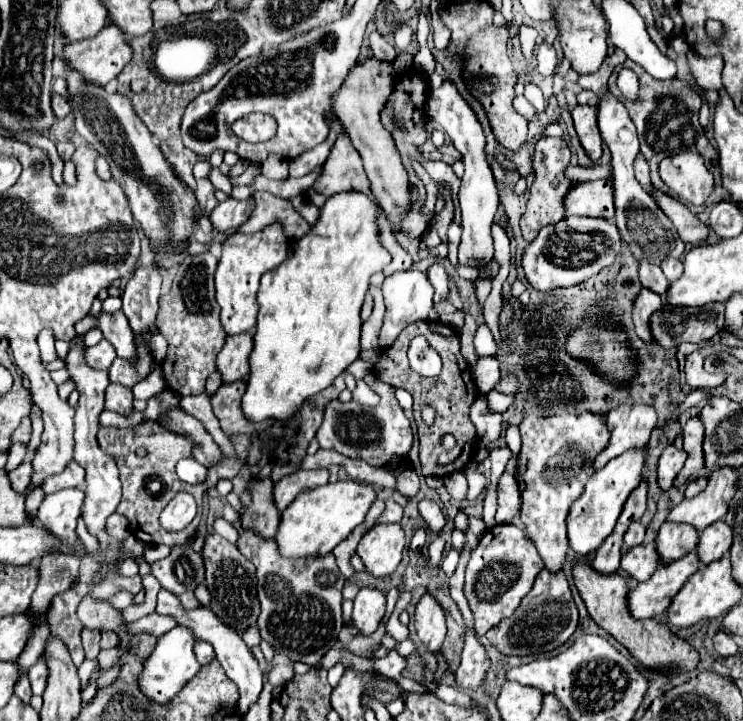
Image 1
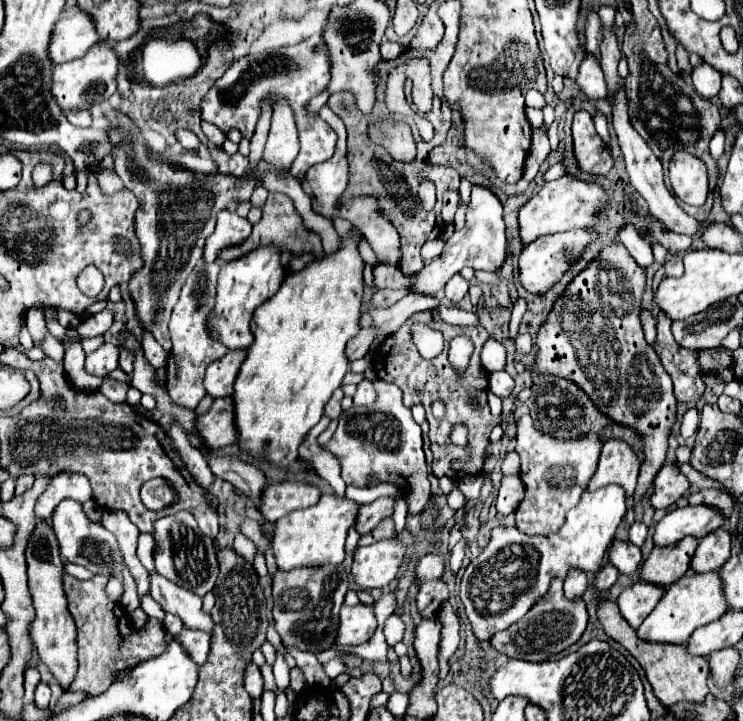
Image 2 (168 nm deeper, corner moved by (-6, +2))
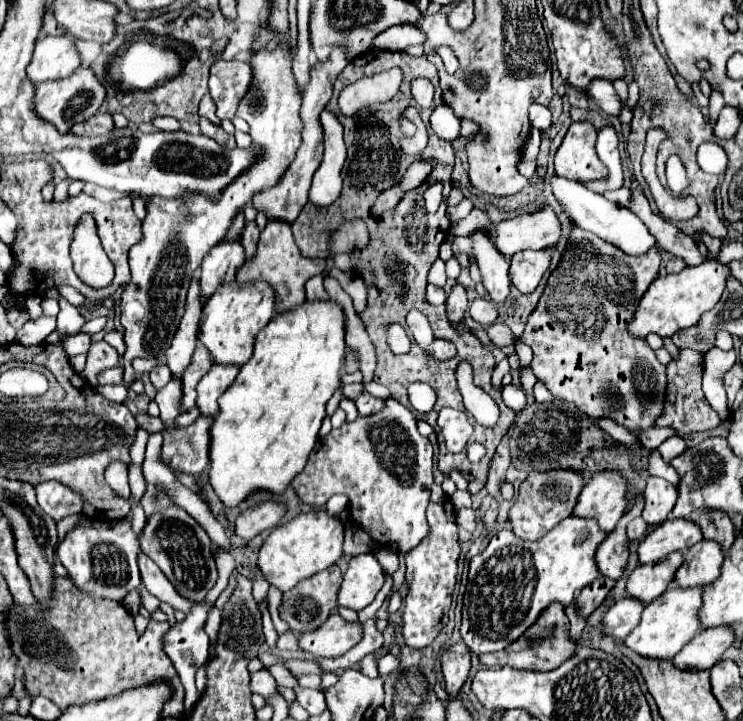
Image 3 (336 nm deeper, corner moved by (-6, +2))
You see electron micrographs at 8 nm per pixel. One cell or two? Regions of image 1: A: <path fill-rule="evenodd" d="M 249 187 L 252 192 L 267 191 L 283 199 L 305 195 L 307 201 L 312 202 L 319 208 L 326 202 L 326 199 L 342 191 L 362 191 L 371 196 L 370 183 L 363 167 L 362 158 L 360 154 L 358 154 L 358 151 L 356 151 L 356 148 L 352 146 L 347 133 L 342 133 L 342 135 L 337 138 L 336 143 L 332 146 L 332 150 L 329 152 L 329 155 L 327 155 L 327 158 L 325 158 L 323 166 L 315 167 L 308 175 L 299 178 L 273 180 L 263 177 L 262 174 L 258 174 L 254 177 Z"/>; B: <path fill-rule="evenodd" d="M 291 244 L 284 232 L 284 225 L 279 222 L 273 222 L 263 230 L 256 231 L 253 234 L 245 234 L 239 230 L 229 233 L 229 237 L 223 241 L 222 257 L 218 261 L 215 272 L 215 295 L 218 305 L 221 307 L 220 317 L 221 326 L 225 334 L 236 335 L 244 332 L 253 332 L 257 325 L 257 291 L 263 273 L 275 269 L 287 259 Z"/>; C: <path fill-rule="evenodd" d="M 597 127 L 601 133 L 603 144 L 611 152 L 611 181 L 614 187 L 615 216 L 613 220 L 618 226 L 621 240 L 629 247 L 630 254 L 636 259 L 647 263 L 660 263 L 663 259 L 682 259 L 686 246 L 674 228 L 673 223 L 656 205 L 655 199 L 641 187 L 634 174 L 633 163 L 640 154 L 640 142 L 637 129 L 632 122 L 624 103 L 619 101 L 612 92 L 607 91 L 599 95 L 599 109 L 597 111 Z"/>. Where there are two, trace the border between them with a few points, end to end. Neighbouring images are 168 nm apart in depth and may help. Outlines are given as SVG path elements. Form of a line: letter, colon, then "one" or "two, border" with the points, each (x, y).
A: two, border (323, 166), (320, 174), (306, 190), (305, 195)
B: one
C: one

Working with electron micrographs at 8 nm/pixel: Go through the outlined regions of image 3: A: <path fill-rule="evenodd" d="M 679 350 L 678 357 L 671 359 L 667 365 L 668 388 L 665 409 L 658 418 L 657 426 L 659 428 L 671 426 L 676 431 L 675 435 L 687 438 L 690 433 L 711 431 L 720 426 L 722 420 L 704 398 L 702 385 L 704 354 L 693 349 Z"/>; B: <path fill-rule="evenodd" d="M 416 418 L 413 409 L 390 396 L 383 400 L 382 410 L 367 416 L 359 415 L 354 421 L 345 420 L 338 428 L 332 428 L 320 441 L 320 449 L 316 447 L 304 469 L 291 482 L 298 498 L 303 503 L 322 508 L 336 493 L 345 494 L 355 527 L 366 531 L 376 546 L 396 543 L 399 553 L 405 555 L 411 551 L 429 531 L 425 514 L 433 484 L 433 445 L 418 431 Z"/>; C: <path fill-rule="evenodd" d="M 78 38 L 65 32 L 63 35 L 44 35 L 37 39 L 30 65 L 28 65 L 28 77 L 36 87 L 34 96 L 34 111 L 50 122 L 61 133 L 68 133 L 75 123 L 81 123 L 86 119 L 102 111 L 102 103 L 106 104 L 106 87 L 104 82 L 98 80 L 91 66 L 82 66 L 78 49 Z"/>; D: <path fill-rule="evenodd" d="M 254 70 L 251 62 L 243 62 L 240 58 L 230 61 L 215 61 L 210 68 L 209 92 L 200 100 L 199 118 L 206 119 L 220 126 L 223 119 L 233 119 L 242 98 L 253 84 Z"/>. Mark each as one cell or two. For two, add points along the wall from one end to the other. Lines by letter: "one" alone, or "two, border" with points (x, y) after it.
A: one
B: one
C: two, border (81, 65), (67, 76), (43, 80), (35, 86)
D: two, border (208, 92), (215, 107), (214, 111), (221, 119)

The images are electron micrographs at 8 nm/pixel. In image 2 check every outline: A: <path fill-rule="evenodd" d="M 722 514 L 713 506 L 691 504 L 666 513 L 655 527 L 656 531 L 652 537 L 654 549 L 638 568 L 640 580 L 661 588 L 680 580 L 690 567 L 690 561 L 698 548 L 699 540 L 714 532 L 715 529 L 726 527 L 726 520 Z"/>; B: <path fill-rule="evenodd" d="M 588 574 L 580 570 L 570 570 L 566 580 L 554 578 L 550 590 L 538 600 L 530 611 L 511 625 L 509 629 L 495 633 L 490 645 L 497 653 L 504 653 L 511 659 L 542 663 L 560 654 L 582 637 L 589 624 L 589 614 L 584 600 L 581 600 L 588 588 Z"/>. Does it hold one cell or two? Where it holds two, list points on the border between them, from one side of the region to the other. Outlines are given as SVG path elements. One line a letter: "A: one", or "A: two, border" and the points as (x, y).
A: two, border (698, 540), (693, 536), (687, 535), (674, 544), (653, 547)
B: two, border (563, 580), (563, 594), (570, 600), (580, 599)

